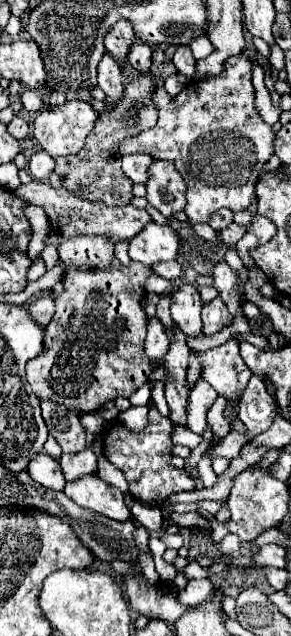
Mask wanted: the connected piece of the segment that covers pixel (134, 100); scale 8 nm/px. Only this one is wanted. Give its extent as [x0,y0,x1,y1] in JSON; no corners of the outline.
[49,73,157,207]

